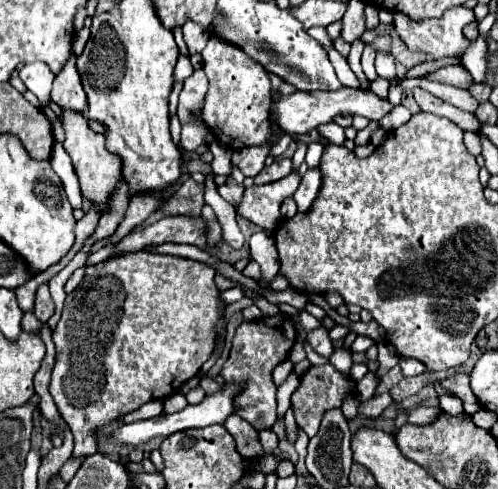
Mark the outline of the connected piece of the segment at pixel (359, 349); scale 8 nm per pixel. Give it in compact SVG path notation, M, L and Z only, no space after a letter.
M358 335L358 337L354 339L354 343L352 343L352 351L354 351L354 353L366 353L372 345L376 345L374 339L370 339L370 337L366 337L366 335Z

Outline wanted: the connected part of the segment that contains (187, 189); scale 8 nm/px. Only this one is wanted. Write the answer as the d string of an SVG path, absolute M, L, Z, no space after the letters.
M189 178L158 211L152 213L148 219L136 226L132 232L139 230L142 226L152 225L168 216L200 216L204 204L203 184L198 184L193 179Z

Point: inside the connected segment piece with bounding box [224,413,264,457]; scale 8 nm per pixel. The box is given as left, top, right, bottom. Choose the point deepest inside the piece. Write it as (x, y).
(247, 441)

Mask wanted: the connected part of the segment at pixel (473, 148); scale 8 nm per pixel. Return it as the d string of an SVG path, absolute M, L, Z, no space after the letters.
M465 132L464 133L464 144L468 151L475 157L481 154L482 145L480 142L480 137L477 133L474 132Z

